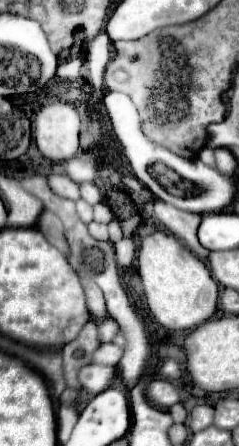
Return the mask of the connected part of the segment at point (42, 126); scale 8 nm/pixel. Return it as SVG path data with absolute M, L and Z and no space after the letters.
M51 103L35 117L35 143L51 161L67 161L79 149L81 119L73 105Z

